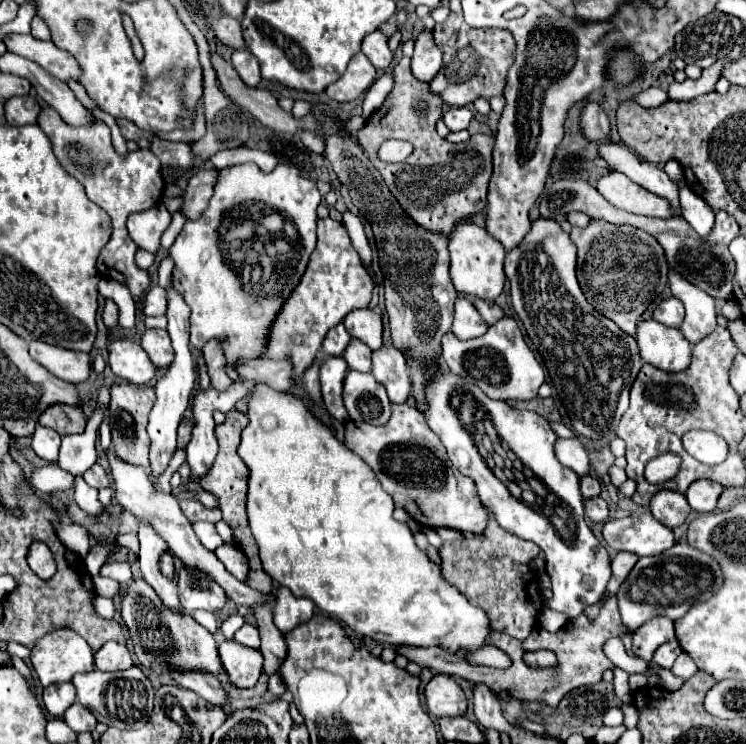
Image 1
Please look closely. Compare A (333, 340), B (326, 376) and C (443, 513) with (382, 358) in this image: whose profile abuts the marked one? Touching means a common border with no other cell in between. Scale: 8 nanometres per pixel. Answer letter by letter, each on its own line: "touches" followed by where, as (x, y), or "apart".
A: apart
B: apart
C: touches (398, 404)

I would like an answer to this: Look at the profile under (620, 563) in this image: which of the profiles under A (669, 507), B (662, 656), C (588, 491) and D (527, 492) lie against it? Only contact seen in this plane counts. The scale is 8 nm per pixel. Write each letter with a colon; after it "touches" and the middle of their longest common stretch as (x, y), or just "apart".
A: apart
B: apart
C: apart
D: touches (609, 578)

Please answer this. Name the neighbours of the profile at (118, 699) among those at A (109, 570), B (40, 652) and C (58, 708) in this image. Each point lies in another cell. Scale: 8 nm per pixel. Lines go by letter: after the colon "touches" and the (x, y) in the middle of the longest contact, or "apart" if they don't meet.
A: apart
B: touches (82, 672)
C: touches (74, 690)

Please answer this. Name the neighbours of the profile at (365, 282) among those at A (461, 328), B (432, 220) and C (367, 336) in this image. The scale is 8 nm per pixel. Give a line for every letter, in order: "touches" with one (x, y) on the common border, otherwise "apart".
A: apart
B: apart
C: touches (352, 311)

